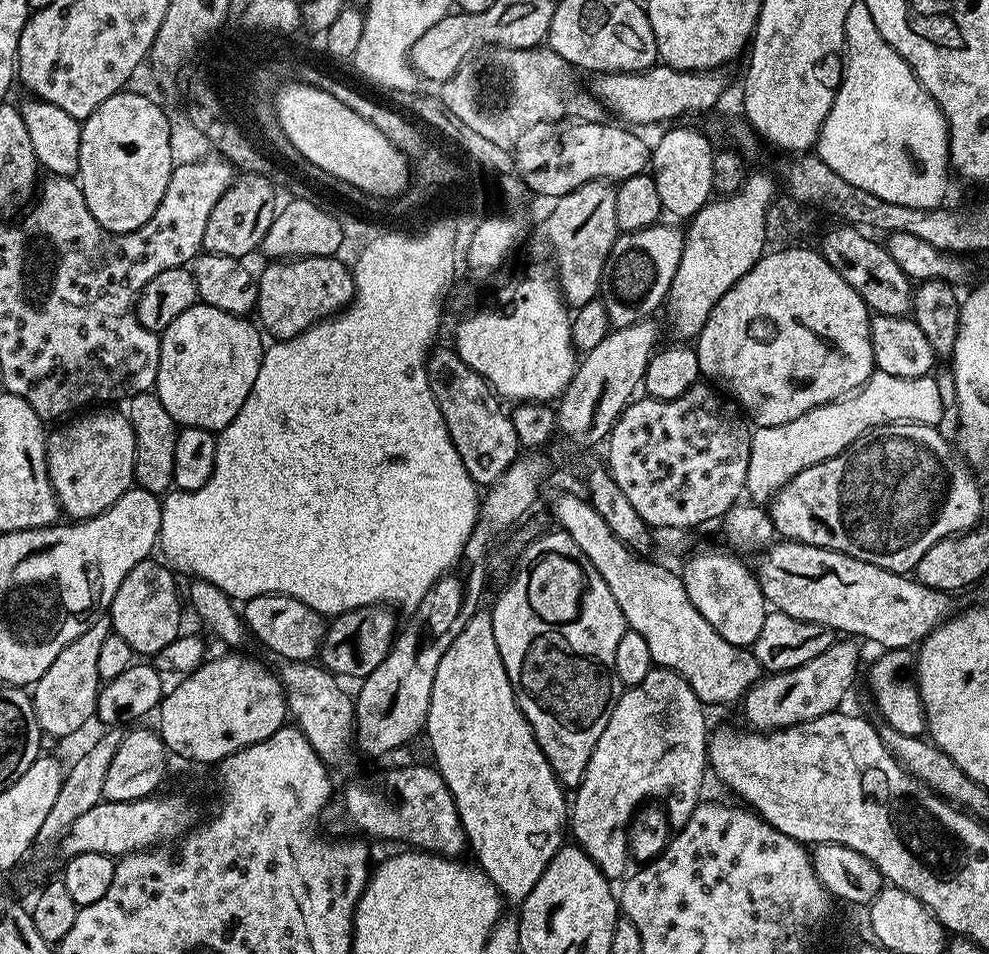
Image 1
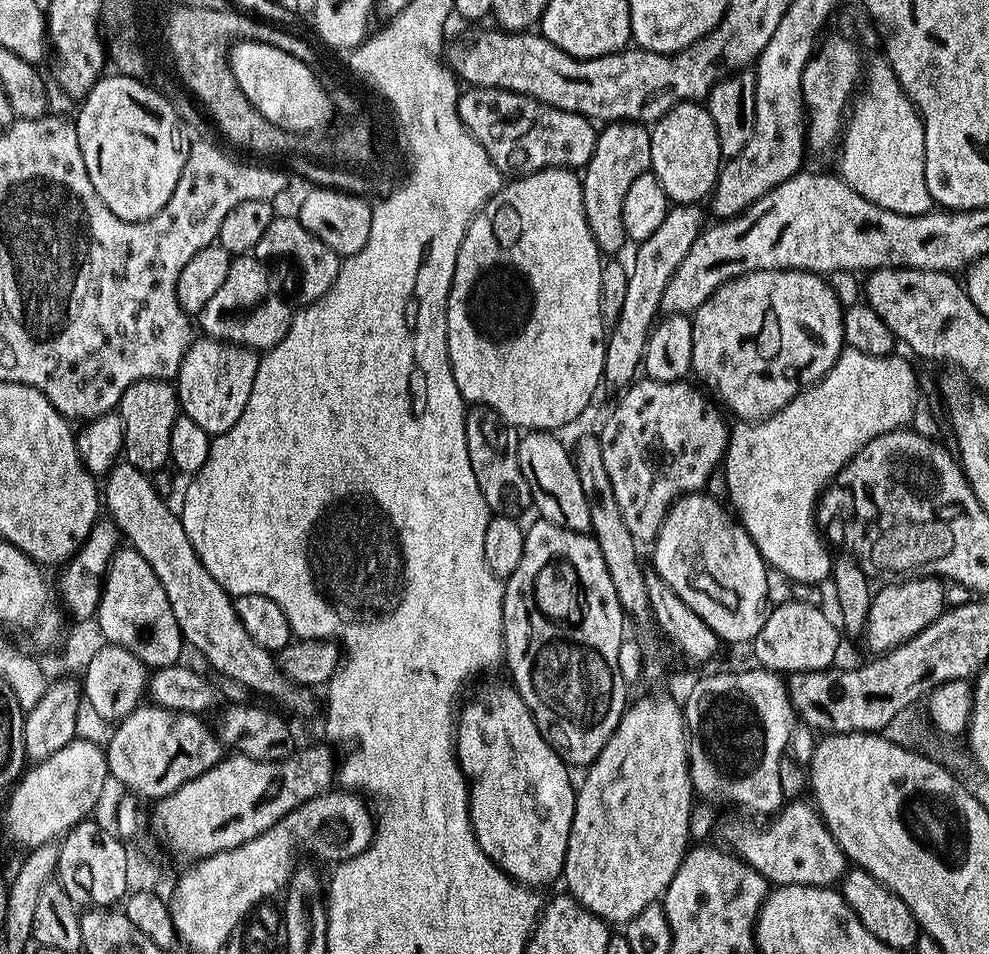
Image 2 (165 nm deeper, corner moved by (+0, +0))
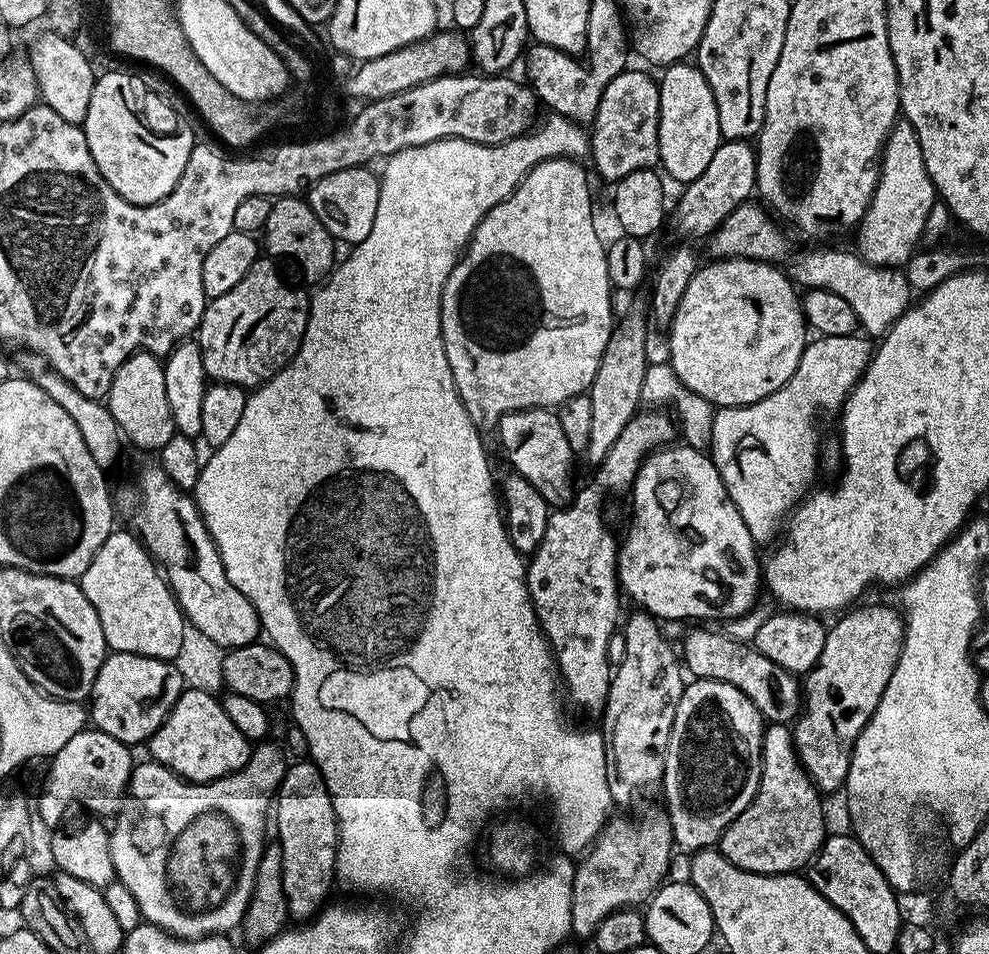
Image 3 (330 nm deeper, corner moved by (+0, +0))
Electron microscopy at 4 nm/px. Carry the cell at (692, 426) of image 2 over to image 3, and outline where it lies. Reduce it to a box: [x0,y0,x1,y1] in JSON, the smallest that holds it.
[526,410,678,717]

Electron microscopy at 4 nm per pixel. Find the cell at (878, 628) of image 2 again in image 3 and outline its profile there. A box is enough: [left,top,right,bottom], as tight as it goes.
[792,604,905,794]

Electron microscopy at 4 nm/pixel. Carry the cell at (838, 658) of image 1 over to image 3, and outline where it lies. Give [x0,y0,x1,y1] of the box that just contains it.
[662,678,766,850]

